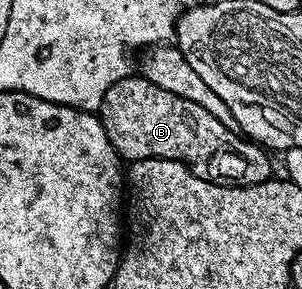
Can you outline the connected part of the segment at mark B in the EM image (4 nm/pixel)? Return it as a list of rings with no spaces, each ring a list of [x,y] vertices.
[[[130,73],[126,79],[115,81],[111,89],[107,89],[99,118],[111,145],[122,160],[174,159],[184,163],[199,178],[223,183],[226,187],[250,187],[274,178],[270,152],[260,143],[253,142],[233,127],[223,125],[223,121],[219,121],[219,117],[211,117],[203,105],[195,105],[195,101],[187,101],[187,97],[175,97],[175,93],[167,93],[167,89],[159,89],[159,85],[151,85],[151,81],[142,79],[140,74]]]

